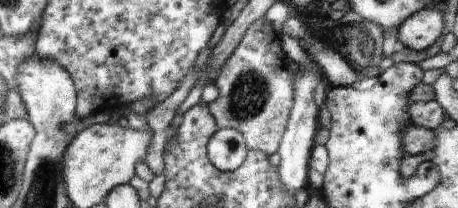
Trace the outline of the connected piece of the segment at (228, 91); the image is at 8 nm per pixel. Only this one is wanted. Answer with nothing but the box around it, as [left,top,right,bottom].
[208,20,295,155]

